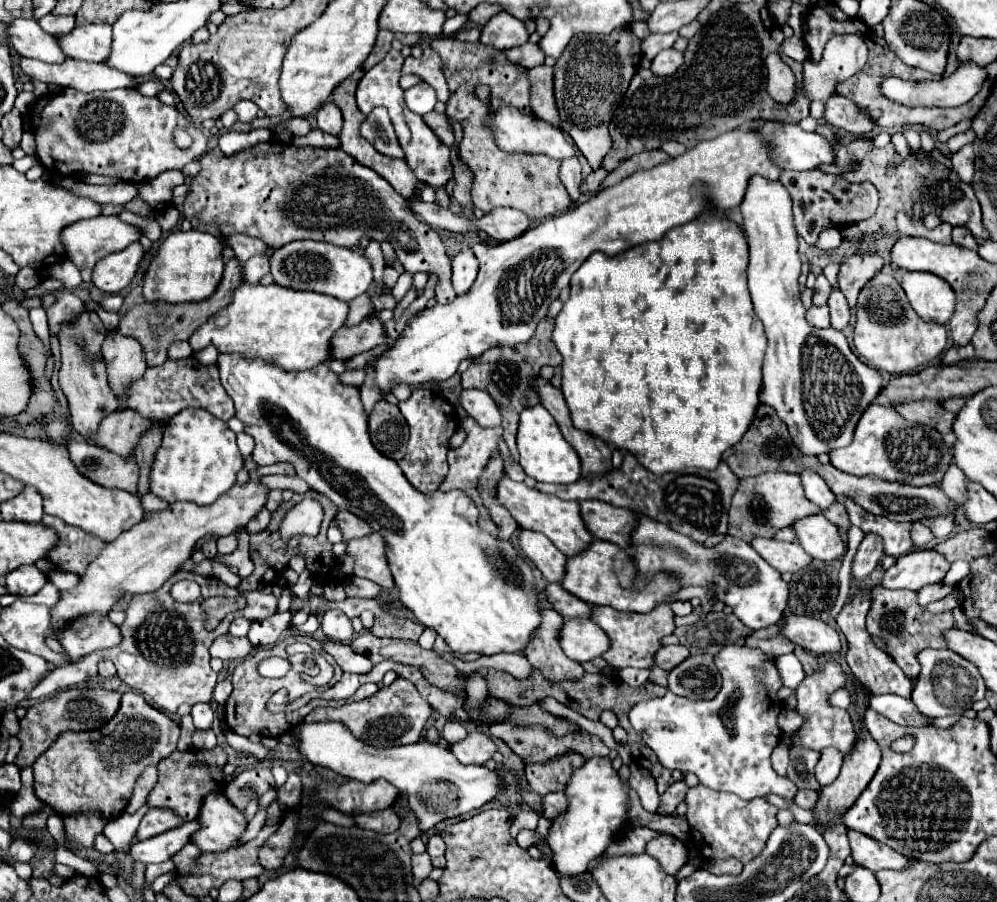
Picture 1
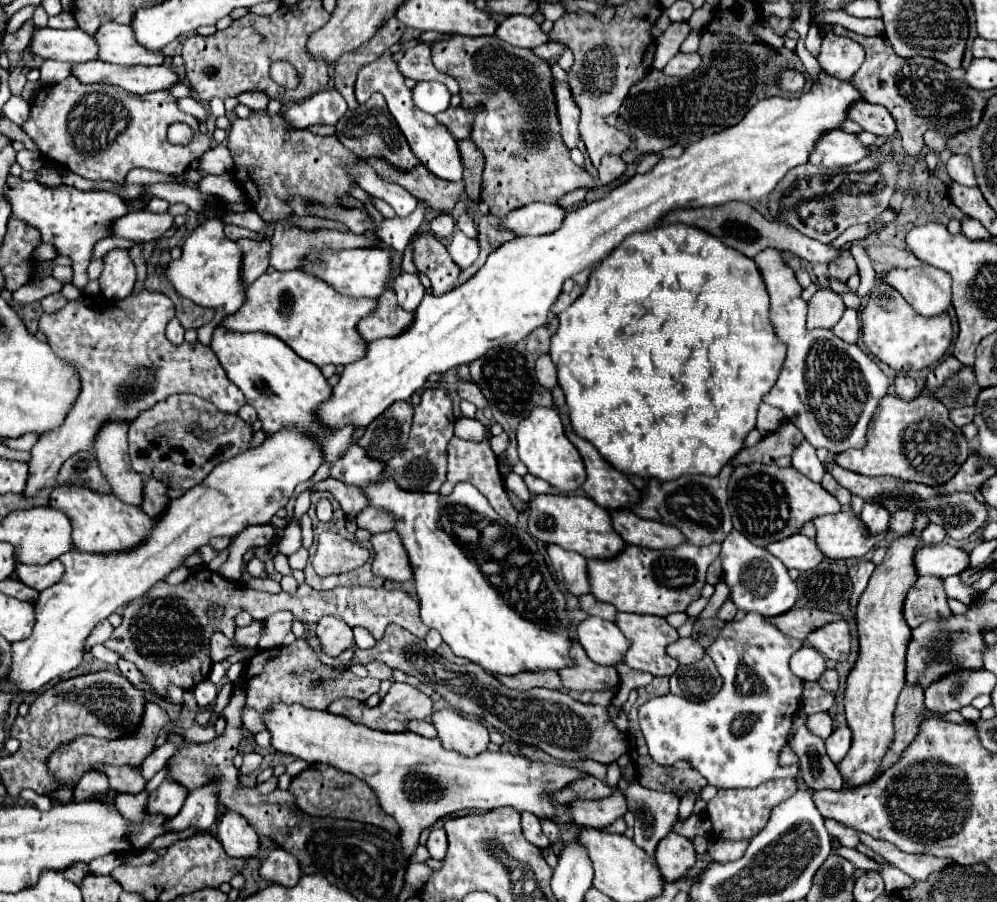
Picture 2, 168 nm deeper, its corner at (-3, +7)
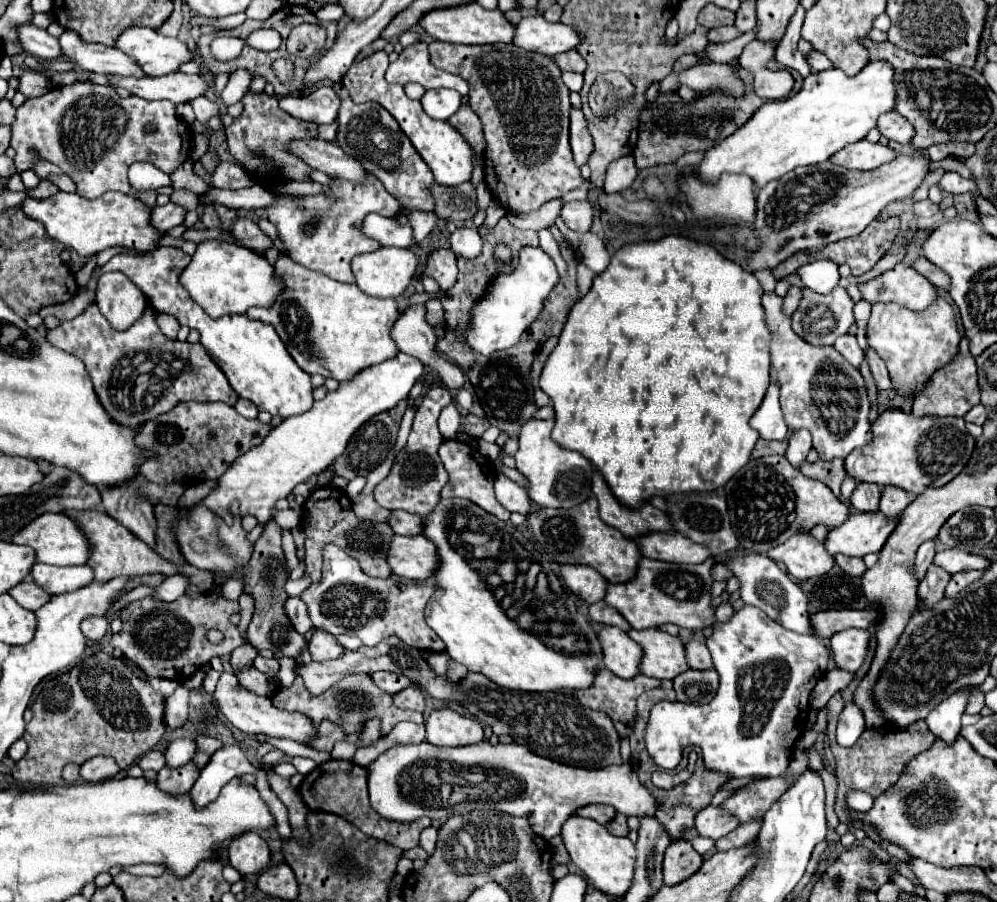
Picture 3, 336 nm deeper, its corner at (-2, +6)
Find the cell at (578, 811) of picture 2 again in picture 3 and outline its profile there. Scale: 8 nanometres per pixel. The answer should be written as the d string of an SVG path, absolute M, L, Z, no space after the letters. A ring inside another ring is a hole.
M615 814L615 818L609 822L609 824L605 824L605 828L613 834L613 836L627 836L627 832L629 832L629 828L627 828L627 816L623 816L623 814Z

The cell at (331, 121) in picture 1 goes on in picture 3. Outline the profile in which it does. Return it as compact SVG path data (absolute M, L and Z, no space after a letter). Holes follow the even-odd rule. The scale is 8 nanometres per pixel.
M331 86L315 88L309 94L295 94L279 100L279 106L293 118L309 120L315 124L331 124L337 120L339 96Z

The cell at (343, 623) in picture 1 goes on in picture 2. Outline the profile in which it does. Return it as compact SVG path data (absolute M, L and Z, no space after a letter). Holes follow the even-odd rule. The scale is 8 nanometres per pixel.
M322 617L316 623L316 637L320 639L322 651L330 657L338 657L346 649L354 647L352 629L338 617Z

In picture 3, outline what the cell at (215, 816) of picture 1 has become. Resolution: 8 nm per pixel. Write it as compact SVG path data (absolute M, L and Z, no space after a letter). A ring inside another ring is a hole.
M257 832L241 834L229 844L229 864L241 874L257 874L269 864L269 846Z

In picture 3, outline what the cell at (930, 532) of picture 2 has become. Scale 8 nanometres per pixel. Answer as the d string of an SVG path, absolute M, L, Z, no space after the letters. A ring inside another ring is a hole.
M935 540L923 542L921 548L919 548L919 554L917 554L917 560L915 560L915 572L917 572L917 578L919 578L919 580L923 578L923 574L925 574L927 568L931 566L933 556L935 556Z

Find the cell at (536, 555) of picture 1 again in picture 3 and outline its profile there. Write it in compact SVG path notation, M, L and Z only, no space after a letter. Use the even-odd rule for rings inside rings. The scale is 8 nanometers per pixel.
M561 566L561 576L565 586L583 598L587 604L599 602L605 596L607 580L595 572L591 566Z

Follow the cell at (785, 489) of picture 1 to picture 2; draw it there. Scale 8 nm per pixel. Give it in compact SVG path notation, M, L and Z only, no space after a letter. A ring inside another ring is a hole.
M764 463L738 465L728 481L728 507L732 513L734 529L744 533L758 547L766 547L772 541L786 539L800 533L806 521L840 511L836 497L826 493L822 485L808 481L794 467L776 467Z

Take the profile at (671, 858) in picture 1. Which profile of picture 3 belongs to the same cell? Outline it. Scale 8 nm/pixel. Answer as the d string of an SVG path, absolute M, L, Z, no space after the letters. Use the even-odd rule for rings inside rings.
M675 840L665 850L663 880L665 884L679 884L683 882L683 878L689 878L691 874L695 874L695 870L699 870L701 864L703 864L703 858L699 852L695 852L691 842Z

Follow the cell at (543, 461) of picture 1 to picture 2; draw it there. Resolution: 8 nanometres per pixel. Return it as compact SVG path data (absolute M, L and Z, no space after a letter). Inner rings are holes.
M536 407L518 427L518 455L520 461L528 467L528 473L532 473L538 479L544 479L562 495L568 495L582 487L586 481L584 461L578 453L578 449L568 441L562 421L558 417L556 409Z

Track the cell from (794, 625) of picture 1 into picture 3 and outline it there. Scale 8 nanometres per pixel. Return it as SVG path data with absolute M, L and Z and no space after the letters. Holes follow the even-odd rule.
M847 628L831 636L829 650L835 666L847 672L857 670L865 660L867 642L869 642L869 632L859 628Z

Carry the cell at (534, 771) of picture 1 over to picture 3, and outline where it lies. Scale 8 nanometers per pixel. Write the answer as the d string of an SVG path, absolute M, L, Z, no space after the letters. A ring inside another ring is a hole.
M589 804L589 806L579 808L575 814L583 816L583 818L591 818L599 824L607 824L615 816L615 810L613 810L613 806L607 806L607 804Z

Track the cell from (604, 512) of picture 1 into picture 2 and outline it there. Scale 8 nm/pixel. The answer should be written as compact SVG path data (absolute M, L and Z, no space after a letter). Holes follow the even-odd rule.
M630 509L612 511L610 515L612 515L614 529L622 535L622 539L628 545L638 545L646 549L674 549L676 545L682 545L688 541L672 525L636 517L636 513L632 513Z

